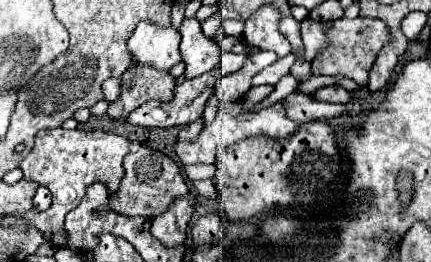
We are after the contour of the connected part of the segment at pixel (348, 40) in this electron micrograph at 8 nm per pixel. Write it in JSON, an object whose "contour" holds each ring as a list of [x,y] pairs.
{"contour":[[[336,19],[336,21],[328,21],[324,23],[324,27],[328,27],[328,35],[332,35],[332,47],[328,47],[328,51],[322,51],[322,55],[316,55],[316,59],[312,61],[312,73],[314,75],[342,75],[342,77],[350,77],[352,81],[356,81],[358,87],[366,87],[368,83],[368,73],[370,67],[374,65],[378,53],[382,51],[382,47],[390,41],[390,29],[384,21],[380,19]]]}

